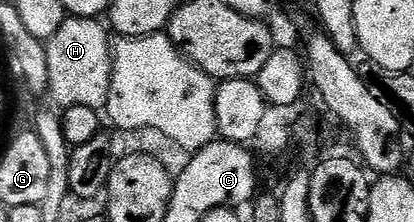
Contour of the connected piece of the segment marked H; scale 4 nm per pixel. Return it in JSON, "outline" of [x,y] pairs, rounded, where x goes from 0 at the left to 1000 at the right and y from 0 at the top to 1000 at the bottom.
{"outline":[[[159,77],[143,144],[109,189],[118,324],[114,423],[140,459],[140,482],[188,477],[244,505],[263,473],[273,356],[273,189],[266,140],[239,104],[234,81]]]}

